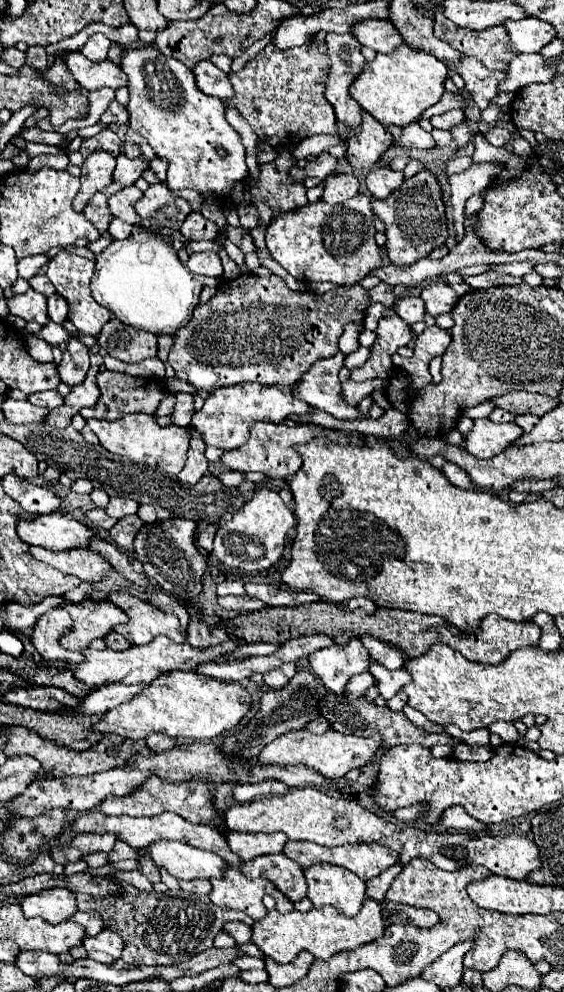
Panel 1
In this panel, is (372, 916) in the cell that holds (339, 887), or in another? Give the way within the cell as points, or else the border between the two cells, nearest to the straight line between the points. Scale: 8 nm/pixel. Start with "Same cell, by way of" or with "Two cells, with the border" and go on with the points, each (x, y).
Two cells, with the border (314, 908), (334, 906), (341, 914), (352, 918), (360, 912), (367, 898)

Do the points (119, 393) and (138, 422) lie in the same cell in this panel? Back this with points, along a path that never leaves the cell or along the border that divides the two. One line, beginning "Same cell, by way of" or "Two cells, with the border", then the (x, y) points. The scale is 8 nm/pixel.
Two cells, with the border (86, 420), (94, 418), (115, 421), (132, 413), (154, 415)

